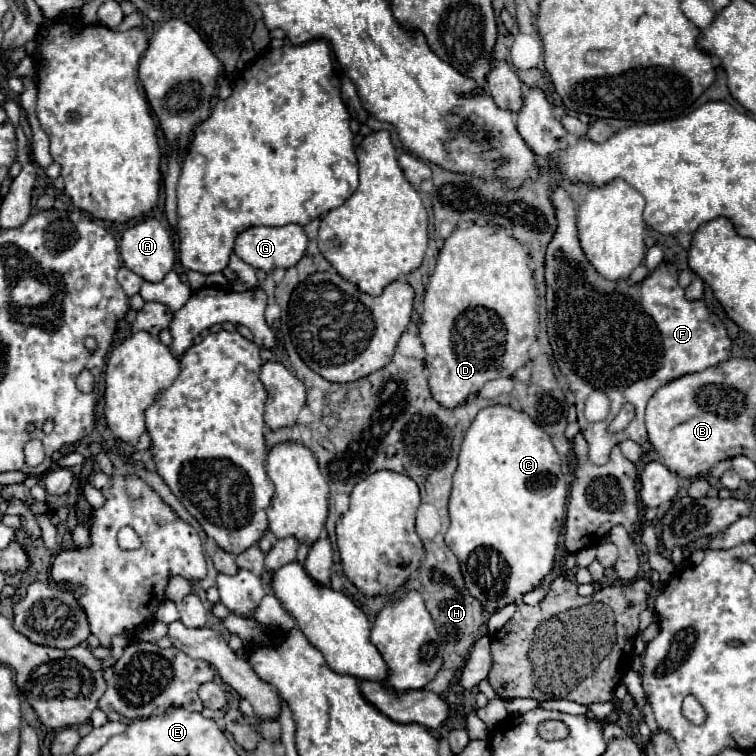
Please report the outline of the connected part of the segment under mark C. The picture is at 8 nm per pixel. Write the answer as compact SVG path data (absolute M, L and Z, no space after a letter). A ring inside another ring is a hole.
M494 405L494 407L482 409L476 415L476 419L472 421L470 429L464 435L460 457L458 457L458 469L454 473L454 487L452 487L452 495L450 495L450 529L446 533L446 545L454 551L454 555L460 561L460 569L462 569L462 577L466 581L466 589L470 591L470 595L474 599L478 599L482 603L482 607L488 613L496 613L498 609L514 603L518 597L526 595L528 591L540 587L542 579L554 569L558 537L560 537L560 531L562 531L562 523L566 519L566 493L568 493L568 487L566 487L566 479L560 471L560 457L558 457L550 437L540 427L536 427L536 423L532 423L532 419L524 411L516 411L516 409L506 407L506 405Z

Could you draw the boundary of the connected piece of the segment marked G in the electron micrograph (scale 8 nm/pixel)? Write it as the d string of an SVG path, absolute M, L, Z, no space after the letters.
M284 225L284 227L250 227L246 231L242 231L236 237L234 243L234 253L248 265L252 265L254 269L262 269L262 271L272 271L272 269L288 269L294 267L304 251L306 251L308 239L304 235L304 229L300 225Z

